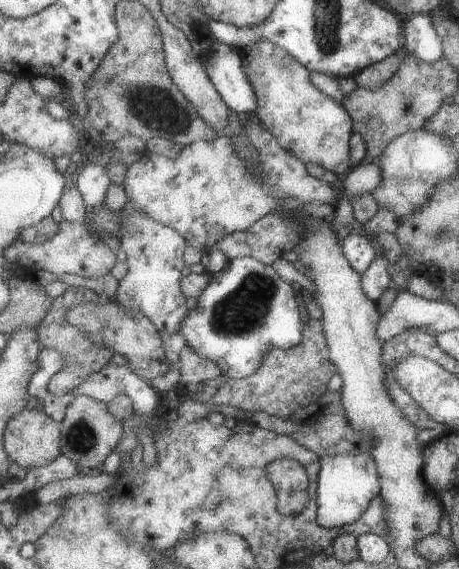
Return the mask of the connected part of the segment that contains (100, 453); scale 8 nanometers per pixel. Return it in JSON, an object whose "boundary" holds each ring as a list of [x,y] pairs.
{"boundary":[[[84,394],[73,398],[60,424],[61,453],[74,461],[83,471],[90,473],[102,473],[108,455],[116,450],[116,445],[124,437],[124,425],[119,417],[112,413],[108,404]]]}

